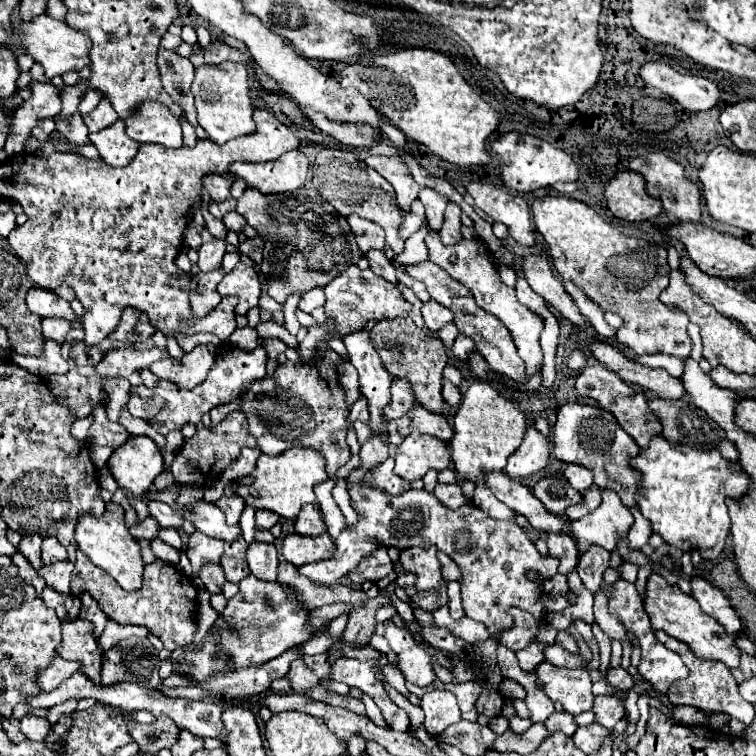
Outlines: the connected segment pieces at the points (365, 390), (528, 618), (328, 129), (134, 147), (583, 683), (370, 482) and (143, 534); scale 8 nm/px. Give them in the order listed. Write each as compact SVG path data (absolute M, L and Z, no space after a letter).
M366 327L348 333L342 337L350 363L356 367L360 375L360 393L368 399L370 403L370 415L372 415L372 431L384 431L384 419L380 417L384 405L390 401L390 373L384 369L380 355L376 353L372 341L370 341L370 331Z
M510 609L508 613L512 615L514 625L500 633L498 643L506 645L510 651L520 651L536 639L536 635L538 635L540 627L546 623L546 619L536 621L536 617L532 613L522 611L522 609Z
M304 111L304 115L324 133L328 133L330 137L334 137L336 143L340 145L352 145L352 147L372 147L374 145L374 129L368 129L368 125L336 125L332 121L328 121L326 117L320 117L320 113L312 113L312 111Z
M120 119L98 133L90 133L90 141L96 145L102 159L112 167L126 167L140 147L124 133L124 123Z
M542 661L536 667L536 677L544 685L544 693L562 703L566 713L578 715L593 706L594 693L588 671L560 669L550 661Z
M390 457L384 463L380 463L378 467L370 469L360 483L366 487L380 489L388 495L402 495L402 493L410 491L410 483L402 481L402 477L398 477L394 473L394 459L390 459Z
M146 517L146 519L142 519L142 523L138 527L132 527L130 533L140 539L154 539L158 535L158 521L154 521L152 517Z

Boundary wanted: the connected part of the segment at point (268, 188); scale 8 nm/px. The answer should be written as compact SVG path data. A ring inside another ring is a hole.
M298 149L266 163L232 163L230 173L262 193L292 193L306 181L310 161Z

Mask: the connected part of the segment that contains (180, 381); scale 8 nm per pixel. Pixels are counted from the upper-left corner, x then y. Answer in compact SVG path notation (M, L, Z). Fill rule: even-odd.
M196 345L182 359L172 359L172 357L160 359L160 361L152 363L150 369L160 379L172 381L182 389L194 389L196 385L200 385L206 379L208 371L214 365L214 359L216 359L216 355L212 355L206 345Z

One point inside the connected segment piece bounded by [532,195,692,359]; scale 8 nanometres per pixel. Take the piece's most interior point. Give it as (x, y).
(626, 275)

